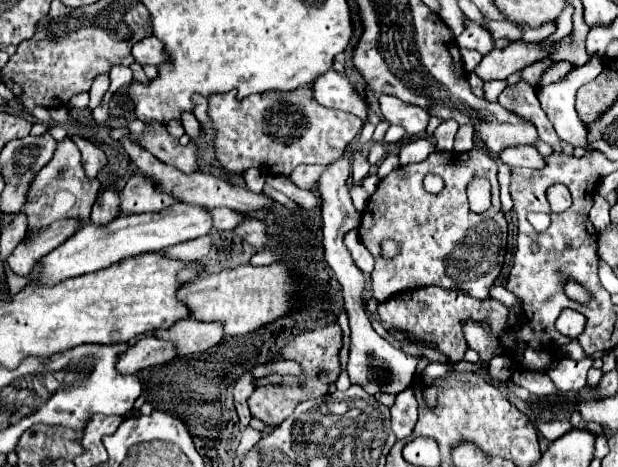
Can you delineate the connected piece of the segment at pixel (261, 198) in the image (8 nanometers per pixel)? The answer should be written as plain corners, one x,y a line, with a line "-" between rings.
128,137
122,139
122,145
126,149
126,153
130,155
132,163
146,175
146,177
156,177
156,181
160,181
160,189
168,189
168,193
172,193
174,197
180,197
182,203
188,203
188,205
204,205
204,207
228,207
228,209
234,209
234,211
240,211
240,213
252,213
252,211
258,211
258,209
270,209
274,199
268,197
264,191
260,193
254,193
250,191
248,187
244,185
232,185
224,179
218,179
214,175
208,175
208,173
202,173
202,171
196,171
196,173
182,173
180,169
176,167
170,167
170,165
164,165
162,161
158,161
156,157
152,157
152,153
140,149
136,143
132,143

